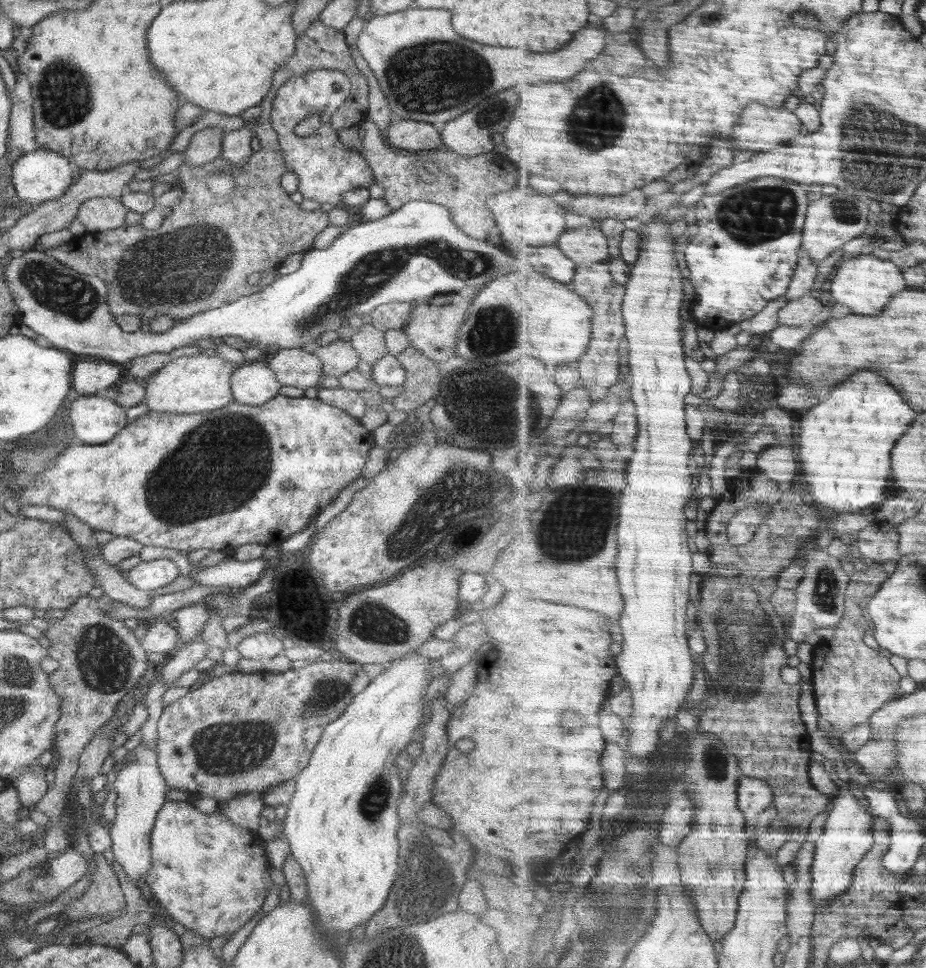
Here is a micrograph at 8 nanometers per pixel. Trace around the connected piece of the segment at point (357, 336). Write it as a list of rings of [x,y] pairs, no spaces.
[[[367,320],[360,329],[352,332],[349,344],[357,353],[359,361],[371,367],[389,352],[385,346],[385,332],[380,332]]]

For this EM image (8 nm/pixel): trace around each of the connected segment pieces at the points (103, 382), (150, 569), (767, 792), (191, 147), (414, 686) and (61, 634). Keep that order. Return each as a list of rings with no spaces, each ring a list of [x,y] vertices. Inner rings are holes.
[[[78,362],[72,372],[71,388],[78,394],[95,395],[98,390],[104,390],[116,385],[120,379],[120,370],[116,364],[107,362]]]
[[[156,559],[149,561],[140,561],[134,568],[124,573],[128,582],[149,593],[156,588],[162,588],[167,584],[172,583],[180,570],[175,562],[168,559]]]
[[[743,777],[739,788],[739,807],[751,824],[775,804],[775,791],[768,781],[760,778]]]
[[[206,127],[202,131],[196,131],[190,138],[190,143],[184,150],[186,164],[196,168],[202,168],[206,164],[212,164],[214,158],[218,158],[223,150],[223,130],[218,127]]]
[[[415,651],[410,652],[407,658],[398,658],[391,663],[381,674],[378,674],[372,681],[370,680],[369,686],[359,693],[352,701],[351,704],[345,709],[345,712],[334,720],[331,724],[326,726],[318,744],[312,752],[310,761],[296,776],[295,776],[295,793],[288,806],[287,813],[284,819],[283,837],[288,842],[290,853],[292,857],[302,868],[304,876],[306,876],[306,886],[308,886],[307,903],[313,909],[316,916],[317,924],[324,934],[340,934],[340,932],[348,932],[354,930],[356,926],[368,922],[372,918],[372,914],[380,912],[380,908],[386,904],[386,898],[394,880],[396,880],[396,872],[398,872],[398,838],[396,830],[400,828],[400,820],[398,816],[398,799],[404,792],[404,783],[400,779],[399,769],[394,766],[393,761],[396,756],[405,749],[405,747],[414,741],[413,736],[416,732],[420,732],[422,725],[426,718],[423,714],[423,694],[427,688],[430,680],[430,670],[428,670],[428,661],[430,658],[416,654]]]
[[[90,595],[80,597],[74,604],[71,604],[62,618],[49,624],[44,635],[51,640],[51,646],[47,650],[49,656],[57,660],[59,664],[59,667],[49,674],[49,679],[54,693],[61,699],[61,716],[55,727],[53,744],[53,750],[60,755],[60,760],[55,768],[54,786],[50,787],[46,794],[30,807],[46,814],[49,819],[62,820],[64,816],[60,814],[64,814],[64,808],[70,805],[66,798],[73,794],[75,775],[83,749],[98,730],[115,715],[118,702],[133,687],[137,687],[150,662],[148,661],[149,654],[142,648],[140,640],[136,638],[132,629],[121,620],[112,620],[110,616],[106,616],[105,606]]]

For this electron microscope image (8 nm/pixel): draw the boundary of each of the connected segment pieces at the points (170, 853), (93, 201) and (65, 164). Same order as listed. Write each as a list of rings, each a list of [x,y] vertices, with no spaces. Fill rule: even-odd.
[[[167,800],[158,811],[151,833],[150,850],[152,868],[141,881],[145,891],[150,894],[152,902],[159,902],[177,923],[206,941],[216,936],[231,936],[238,931],[262,908],[264,898],[273,886],[266,851],[260,847],[260,836],[248,828],[233,824],[219,810],[211,814],[202,813],[187,801]],[[250,850],[260,850],[264,858],[260,866],[248,864]]]
[[[94,197],[84,201],[76,218],[88,232],[103,232],[124,227],[129,211],[120,199]]]
[[[40,147],[34,152],[25,153],[13,164],[12,178],[18,196],[29,206],[40,206],[48,200],[56,200],[64,196],[64,192],[72,186],[74,180],[70,162],[64,156]]]

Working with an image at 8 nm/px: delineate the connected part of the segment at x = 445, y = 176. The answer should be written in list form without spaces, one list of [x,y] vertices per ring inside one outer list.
[[[366,118],[358,125],[366,130],[359,151],[360,156],[364,157],[378,184],[385,190],[384,199],[388,201],[392,212],[410,201],[425,200],[440,204],[449,209],[461,232],[474,240],[485,241],[484,238],[490,238],[486,234],[496,226],[492,218],[493,213],[486,206],[486,200],[497,192],[522,188],[522,176],[528,176],[530,188],[532,173],[523,173],[521,169],[517,169],[514,163],[503,155],[501,149],[487,152],[484,156],[460,156],[448,148],[430,149],[423,156],[422,152],[416,155],[416,151],[409,150],[402,154],[384,141],[380,136],[381,130],[372,119]]]

